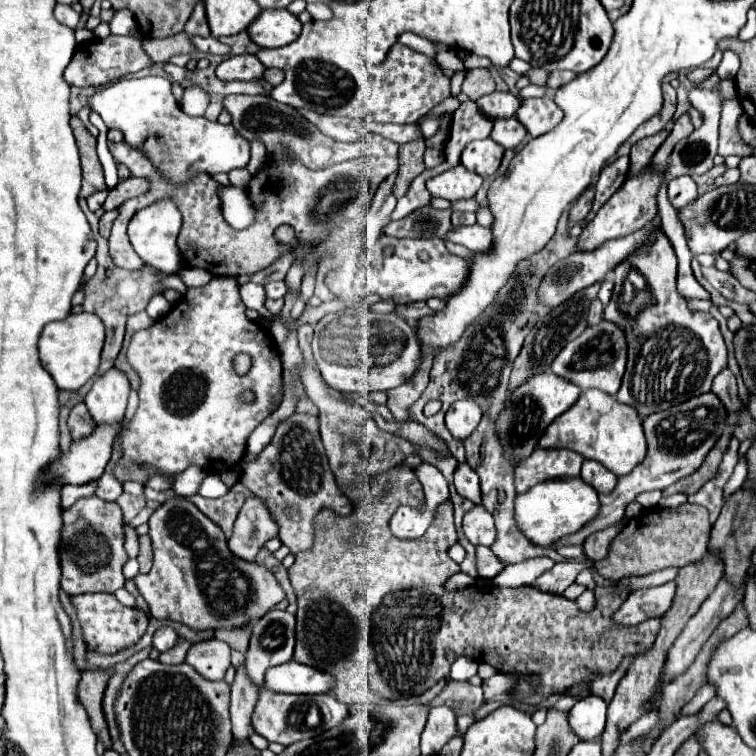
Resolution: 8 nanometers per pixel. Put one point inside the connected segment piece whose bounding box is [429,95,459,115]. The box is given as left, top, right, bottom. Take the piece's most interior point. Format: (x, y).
(450, 104)

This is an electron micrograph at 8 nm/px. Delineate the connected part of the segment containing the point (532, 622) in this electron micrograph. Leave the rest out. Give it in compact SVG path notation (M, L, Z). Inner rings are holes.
M397 465L397 467L395 467L395 469L391 469L391 471L385 471L385 473L381 473L381 475L377 475L377 477L371 477L371 479L363 479L363 481L361 481L361 483L359 483L359 487L347 487L347 497L349 497L349 499L351 499L351 503L352 503L352 505L353 505L353 515L349 515L349 517L341 517L341 515L337 515L337 513L335 513L335 511L319 511L319 513L317 513L317 515L315 515L315 543L313 543L313 547L311 547L311 549L309 549L309 551L305 551L305 553L299 553L299 555L297 555L297 557L295 557L295 563L293 563L293 565L291 565L291 569L289 569L289 579L291 579L291 585L293 585L293 589L295 589L295 595L297 595L297 615L295 615L295 617L297 617L297 645L295 645L295 655L293 655L293 659L295 659L295 661L301 661L301 663L305 663L305 665L311 665L311 667L315 667L315 669L319 669L319 671L329 671L329 673L333 673L333 675L335 675L335 677L337 677L337 687L335 687L335 694L334 694L334 693L332 693L332 691L331 691L331 693L321 693L321 695L333 695L333 696L334 696L334 697L335 697L335 699L337 699L337 701L343 701L343 702L341 702L341 703L345 703L345 705L347 705L347 708L348 708L348 711L349 711L349 713L351 713L351 711L357 711L357 710L358 710L358 708L359 708L359 711L361 711L361 709L363 709L363 711L369 711L369 706L367 706L367 705L369 705L369 689L373 689L373 691L375 691L375 693L377 693L377 695L379 695L379 697L385 697L385 699L391 699L391 701L395 701L395 699L405 699L405 697L415 697L415 695L421 695L421 693L425 693L425 691L427 691L427 689L429 689L429 687L433 687L433 685L435 685L435 683L437 683L437 681L439 681L439 679L443 679L443 677L445 677L445 675L447 675L447 673L449 673L449 667L451 667L451 663L453 663L453 661L455 661L455 659L457 659L457 657L463 657L463 655L469 655L469 653L465 653L465 651L477 651L477 661L483 661L483 663L489 663L489 665L493 665L493 667L495 667L495 669L497 669L497 671L499 671L499 673L503 673L503 675L515 675L515 691L513 691L513 693L515 693L515 695L517 695L517 697L521 697L521 699L525 699L525 703L531 703L531 705L535 705L535 703L541 703L541 701L543 701L543 699L545 699L545 697L549 697L549 695L553 695L553 693L555 693L555 691L563 691L563 689L565 689L565 687L571 687L571 685L575 685L575 683L581 683L581 679L583 679L583 677L587 677L587 675L589 675L589 673L591 673L591 671L595 671L595 669L599 669L599 671L601 671L601 673L603 673L603 675L607 675L607 673L611 673L611 671L613 671L613 669L615 669L615 667L617 667L617 665L619 665L619 663L621 663L621 661L623 661L623 659L625 659L625 657L629 657L629 655L639 655L639 653L643 653L643 651L649 651L649 649L651 649L651 643L653 643L653 641L655 641L655 635L657 635L657 633L659 633L659 627L661 627L661 617L655 617L655 619L647 619L647 621L643 621L643 623L637 623L637 625L635 625L635 627L615 627L615 623L611 623L611 615L613 615L613 613L615 613L615 611L617 611L617 609L619 609L619 607L621 607L621 603L623 603L623 599L625 599L625 597L627 597L627 595L629 595L629 591L627 591L627 589L619 589L619 587L617 587L617 585L607 585L607 587L597 587L597 589L595 589L595 597L597 597L597 605L595 605L595 609L593 609L593 611L591 611L591 613L585 613L585 611L581 611L581 609L579 609L579 607L577 607L577 605L575 605L575 601L569 601L569 599L565 599L565 597L561 597L561 595L551 595L551 593L543 593L543 591L539 591L539 589L535 589L535 587L531 587L531 585L529 585L529 587L515 587L515 589L509 589L509 587L507 587L507 589L505 589L505 587L501 587L501 589L499 589L499 587L495 587L495 585L491 585L491 587L489 587L489 589L479 589L479 587L467 587L467 589L457 589L457 591L447 591L447 589L445 589L445 581L447 581L447 579L449 579L449 577L451 577L451 575L455 575L455 573L459 573L459 565L457 565L457 563L455 563L455 561L453 561L453 559L451 559L451 557L449 557L449 555L447 555L447 551L449 551L449 547L451 547L451 545L455 545L455 543L457 543L457 531L455 531L455 525L453 525L453 509L451 509L451 503L445 503L445 505L443 505L443 507L439 507L439 511L437 511L437 517L435 517L435 521L433 521L433 523L431 523L431 527L429 527L429 529L427 529L427 531L425 531L425 535L423 535L423 537L419 537L419 539L413 539L413 541L405 541L405 539L399 539L399 537L395 537L395 535L393 535L393 533L391 533L391 535L390 535L390 527L389 527L389 520L390 520L390 519L391 519L391 517L392 517L392 515L393 515L393 513L395 513L395 509L397 509L397 507L401 507L401 505L409 505L409 507L421 507L421 503L423 503L423 501L425 501L425 497L423 497L423 489L421 489L421 483L419 483L419 479L417 479L417 475L415 475L415 471L413 471L413 469L411 469L411 467L407 467L407 465ZM353 531L355 531L355 533L357 533L357 531L363 531L363 533L365 533L365 543L363 543L363 545L359 545L359 547L357 547L357 545L349 545L349 543L347 543L347 537L349 537L349 535L351 535L351 533L353 533ZM533 677L539 677L539 685L533 685L533 683L531 683L531 679L533 679Z

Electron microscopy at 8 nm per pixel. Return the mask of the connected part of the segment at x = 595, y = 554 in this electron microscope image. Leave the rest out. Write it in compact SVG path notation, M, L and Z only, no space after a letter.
M623 517L619 523L613 523L611 527L605 527L603 531L595 531L595 533L591 533L591 535L585 539L585 543L583 543L583 547L585 547L585 555L587 555L589 559L593 559L593 561L605 559L607 553L609 553L609 545L611 545L611 541L613 541L615 535L623 529L623 525L625 525L625 517Z

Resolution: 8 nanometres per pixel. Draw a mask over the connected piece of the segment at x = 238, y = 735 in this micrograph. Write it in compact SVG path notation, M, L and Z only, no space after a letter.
M239 667L231 687L231 723L235 741L249 741L249 737L255 733L251 727L251 711L257 703L257 697L257 687L245 675L245 667Z

